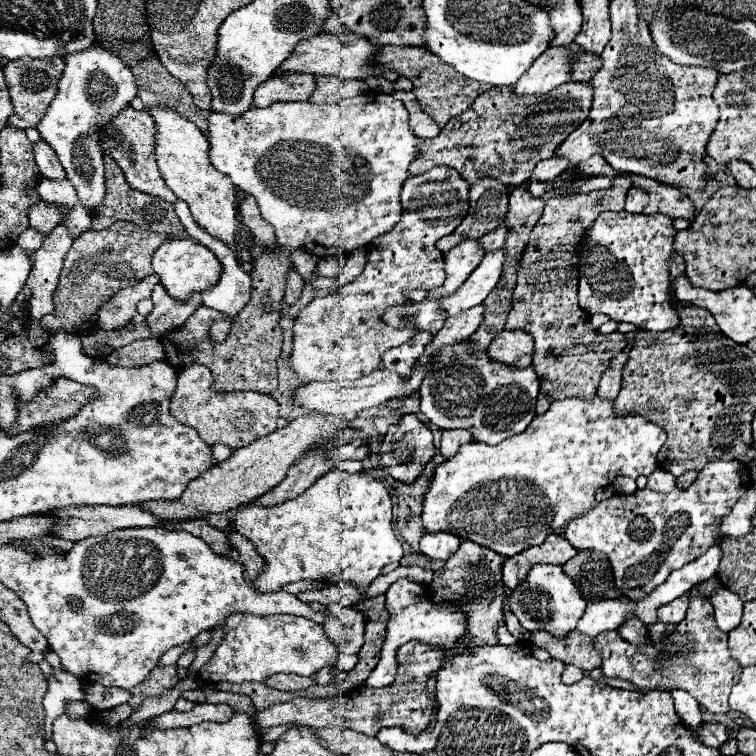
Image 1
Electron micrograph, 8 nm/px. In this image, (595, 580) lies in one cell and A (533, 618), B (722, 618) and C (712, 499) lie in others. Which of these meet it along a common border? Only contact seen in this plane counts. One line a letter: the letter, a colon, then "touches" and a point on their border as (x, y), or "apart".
A: touches (574, 584)
B: apart
C: touches (610, 566)

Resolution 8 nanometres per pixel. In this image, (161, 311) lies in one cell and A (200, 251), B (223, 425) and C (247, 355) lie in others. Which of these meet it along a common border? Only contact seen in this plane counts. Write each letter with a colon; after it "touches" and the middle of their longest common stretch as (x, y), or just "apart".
A: touches (177, 297)
B: apart
C: touches (183, 323)

